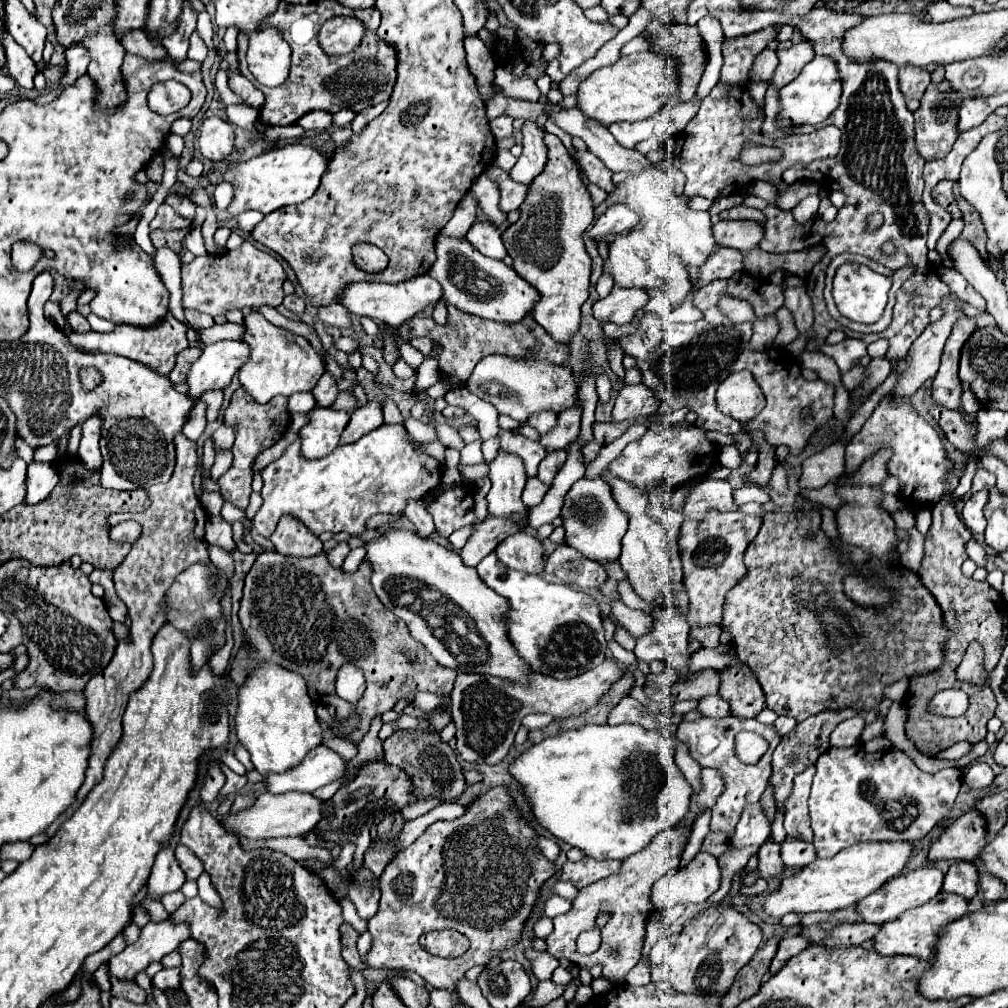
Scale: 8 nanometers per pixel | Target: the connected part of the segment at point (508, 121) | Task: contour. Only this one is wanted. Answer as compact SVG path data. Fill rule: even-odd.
M498 116L498 118L490 120L490 128L492 128L492 134L496 136L496 140L508 138L508 136L512 136L512 118L510 116Z

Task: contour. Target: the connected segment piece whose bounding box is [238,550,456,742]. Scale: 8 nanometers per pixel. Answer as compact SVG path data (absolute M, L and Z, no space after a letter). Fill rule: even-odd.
M280 552L258 554L246 576L240 602L240 622L244 638L252 644L256 662L278 664L298 672L308 686L314 704L334 706L338 720L352 710L360 714L360 728L350 740L360 742L376 714L390 710L400 698L414 698L418 690L450 694L456 672L438 664L422 644L418 644L404 620L398 620L376 596L370 584L370 564L360 562L356 572L334 568L326 552L310 558L282 556ZM414 652L418 664L406 656ZM344 664L354 664L364 672L366 692L358 704L350 704L336 694L336 674Z

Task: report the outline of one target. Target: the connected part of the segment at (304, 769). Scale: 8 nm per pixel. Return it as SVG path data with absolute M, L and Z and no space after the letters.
M320 744L310 750L298 768L284 774L270 774L266 780L266 790L280 794L290 790L314 792L326 784L342 780L346 776L348 762L332 748Z

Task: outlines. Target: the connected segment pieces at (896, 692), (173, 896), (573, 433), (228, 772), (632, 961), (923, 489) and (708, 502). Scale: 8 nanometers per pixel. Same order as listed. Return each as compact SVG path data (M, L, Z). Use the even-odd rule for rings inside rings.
M904 678L904 680L898 680L898 682L894 682L892 686L888 686L888 688L884 690L886 698L890 698L890 700L896 700L896 702L902 702L902 700L906 698L906 692L908 692L908 680L906 680L906 678Z
M180 891L165 894L161 898L161 903L166 909L166 912L170 912L170 914L172 914L174 910L177 910L185 901L186 897Z
M576 398L576 406L562 410L558 416L558 426L540 438L542 446L548 452L552 452L570 444L570 440L574 440L580 434L580 418L582 418L582 400Z
M222 764L222 772L226 777L226 783L222 786L222 790L220 790L222 796L226 795L227 797L228 795L236 794L247 783L246 775L238 775L224 764Z
M711 808L703 809L693 824L695 829L692 830L691 837L690 830L682 828L682 826L674 826L670 830L664 830L648 844L648 848L644 848L642 852L638 852L634 856L628 856L624 862L624 870L620 870L618 874L612 874L608 878L602 878L586 888L580 888L578 896L574 898L572 910L568 914L554 918L554 932L546 938L548 952L554 958L566 958L566 960L578 964L580 968L588 968L588 970L592 966L600 964L604 978L608 978L612 982L624 982L626 974L638 964L638 958L640 958L642 946L644 946L644 936L646 936L646 920L654 912L654 908L650 908L650 888L654 888L654 884L662 876L672 874L678 868L687 866L696 856L703 840L711 832L710 819ZM686 842L689 845L686 845ZM684 846L686 846L685 849ZM600 912L612 914L610 920L606 922L606 926L600 930L600 936L602 936L600 948L590 956L578 954L578 950L576 950L578 934L592 930L596 926L596 916ZM612 948L616 948L616 952L618 952L616 960L612 960L608 956L608 952Z
M894 396L880 398L878 406L874 408L872 416L866 420L862 430L846 444L846 472L854 472L854 468L858 468L862 460L866 460L882 446L890 446L894 450L888 462L888 472L900 478L902 500L908 506L914 506L916 502L920 502L920 506L924 502L936 504L940 496L948 490L948 486L950 490L954 490L954 480L944 480L946 472L952 468L950 460L946 458L944 444L938 432L930 424L926 424L922 416L918 416L910 402L894 400Z
M706 480L696 486L684 504L684 516L700 520L708 508L718 508L722 512L736 510L732 500L732 486L726 480Z

